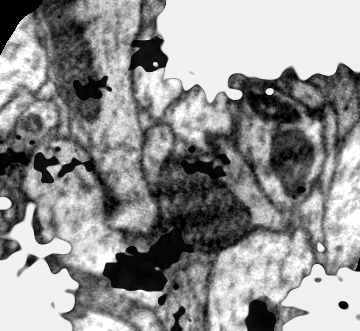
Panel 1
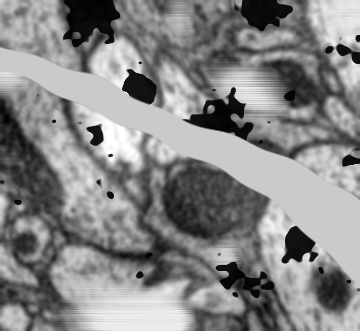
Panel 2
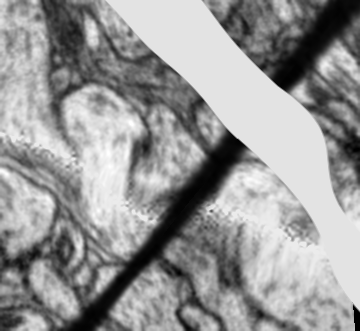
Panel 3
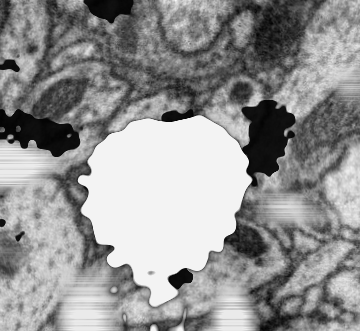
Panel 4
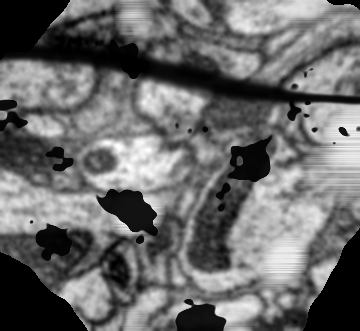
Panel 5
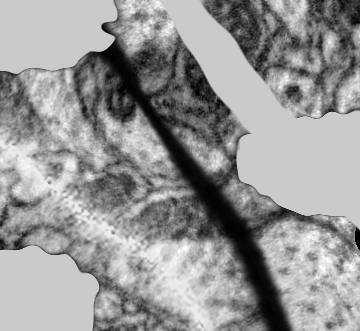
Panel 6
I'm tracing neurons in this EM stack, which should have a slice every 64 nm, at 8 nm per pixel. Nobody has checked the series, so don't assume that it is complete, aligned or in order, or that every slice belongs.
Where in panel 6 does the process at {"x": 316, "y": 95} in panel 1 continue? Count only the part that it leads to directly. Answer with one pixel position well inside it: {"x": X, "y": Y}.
{"x": 309, "y": 59}

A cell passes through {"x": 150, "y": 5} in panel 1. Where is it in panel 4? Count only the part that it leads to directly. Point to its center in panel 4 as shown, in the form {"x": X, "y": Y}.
{"x": 277, "y": 72}

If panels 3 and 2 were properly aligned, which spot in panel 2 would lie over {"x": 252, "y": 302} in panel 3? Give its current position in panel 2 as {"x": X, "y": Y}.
{"x": 281, "y": 308}

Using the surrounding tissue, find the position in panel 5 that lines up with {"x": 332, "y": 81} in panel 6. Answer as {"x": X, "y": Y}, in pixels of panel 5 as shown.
{"x": 212, "y": 29}

